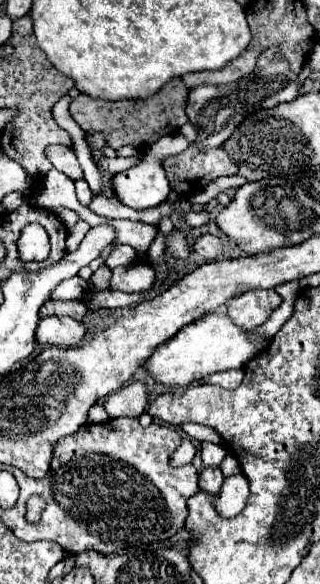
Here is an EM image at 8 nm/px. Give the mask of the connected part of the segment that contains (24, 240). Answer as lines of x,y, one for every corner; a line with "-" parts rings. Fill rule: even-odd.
28,223
22,229
17,242
19,257
22,261
44,261
50,254
49,236
46,229
38,223

